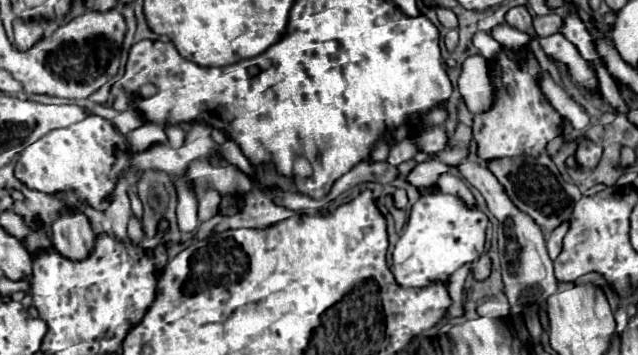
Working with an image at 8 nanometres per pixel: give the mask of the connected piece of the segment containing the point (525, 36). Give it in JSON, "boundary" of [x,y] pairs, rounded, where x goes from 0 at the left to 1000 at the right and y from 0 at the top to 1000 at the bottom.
{"boundary":[[[795,65],[779,70],[779,76],[770,87],[770,99],[785,121],[785,132],[804,138],[804,144],[807,144],[807,138],[823,138],[823,132],[829,127],[829,110],[832,110],[829,93],[817,93],[817,87],[810,87],[810,82],[798,76]]]}

